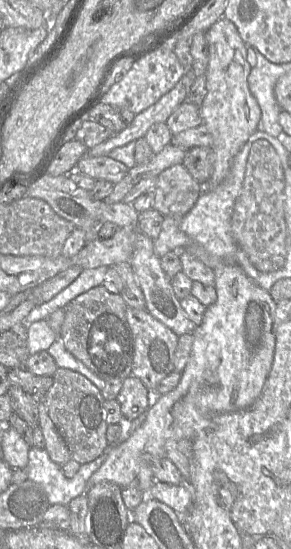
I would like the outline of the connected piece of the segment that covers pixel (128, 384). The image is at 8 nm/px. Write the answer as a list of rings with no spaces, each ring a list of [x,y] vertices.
[[[133,375],[123,381],[117,400],[120,403],[124,421],[133,421],[150,408],[147,387]]]

